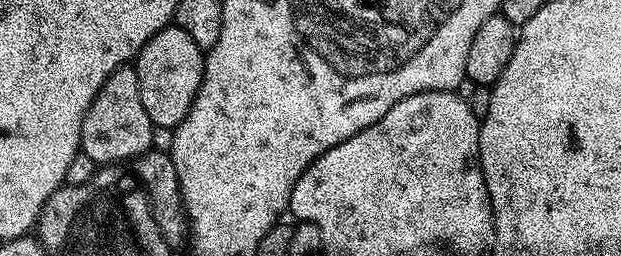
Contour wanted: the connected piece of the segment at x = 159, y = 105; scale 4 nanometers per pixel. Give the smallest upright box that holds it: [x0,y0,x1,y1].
[136,25,208,129]

